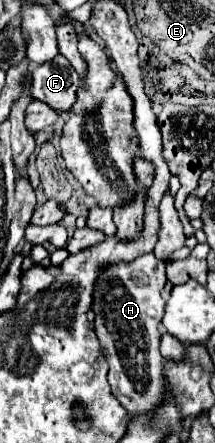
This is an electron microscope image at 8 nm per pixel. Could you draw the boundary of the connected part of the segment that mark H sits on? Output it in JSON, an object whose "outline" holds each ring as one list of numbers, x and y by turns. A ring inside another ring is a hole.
{"outline":[[153,253,141,255,131,263,117,263,103,269,97,285,95,285,95,299,93,299,93,311,95,311,95,333,99,337,99,343,103,347,103,355,109,363,109,385,111,393,121,401,121,405,129,411,129,415,145,415,153,413,163,399,163,365,165,359,159,353,159,341,161,341,161,319,163,319,163,307,165,301,161,297,161,289,165,287,165,261,159,261,153,257]]}

